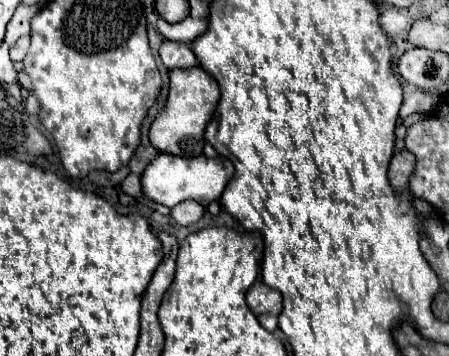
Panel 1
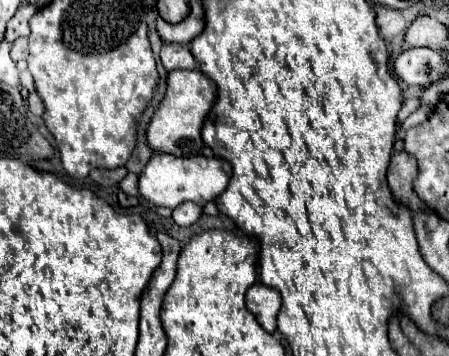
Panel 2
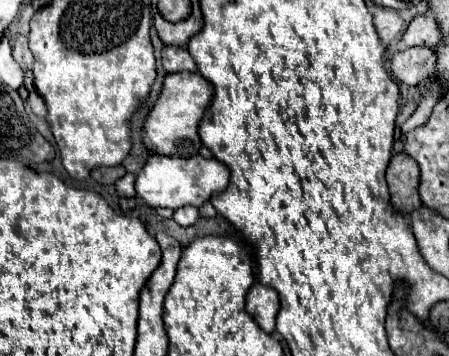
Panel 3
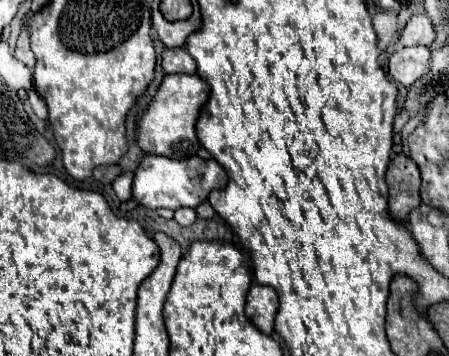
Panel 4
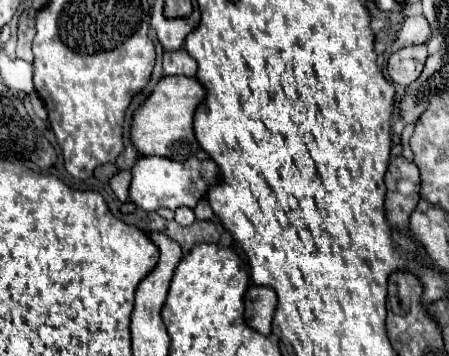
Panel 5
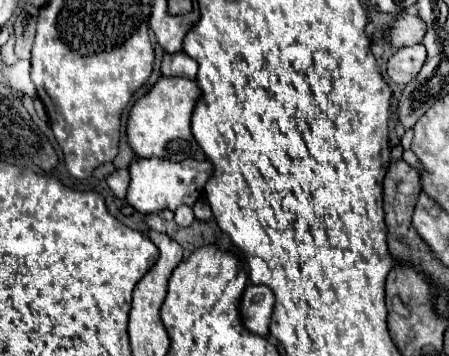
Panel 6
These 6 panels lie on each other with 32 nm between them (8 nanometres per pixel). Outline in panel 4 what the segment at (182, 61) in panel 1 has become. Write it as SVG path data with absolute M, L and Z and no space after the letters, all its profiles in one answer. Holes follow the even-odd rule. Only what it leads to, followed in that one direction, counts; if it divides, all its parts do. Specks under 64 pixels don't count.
M166 48L162 52L162 68L166 74L196 74L196 62L186 48Z

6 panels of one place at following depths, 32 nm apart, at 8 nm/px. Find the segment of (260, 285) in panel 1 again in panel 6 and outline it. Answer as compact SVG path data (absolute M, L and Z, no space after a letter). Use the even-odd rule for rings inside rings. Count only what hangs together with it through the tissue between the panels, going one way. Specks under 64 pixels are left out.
M248 284L248 288L242 294L242 318L244 326L260 336L268 336L270 318L274 310L274 294L268 286L254 286Z

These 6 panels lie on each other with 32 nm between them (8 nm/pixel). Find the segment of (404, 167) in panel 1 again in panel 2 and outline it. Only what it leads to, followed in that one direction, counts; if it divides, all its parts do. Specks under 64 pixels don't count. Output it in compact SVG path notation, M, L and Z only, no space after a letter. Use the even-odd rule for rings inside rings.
M396 152L388 166L388 184L396 200L404 202L410 210L420 212L425 207L416 192L412 190L412 182L416 178L416 158L408 152Z

